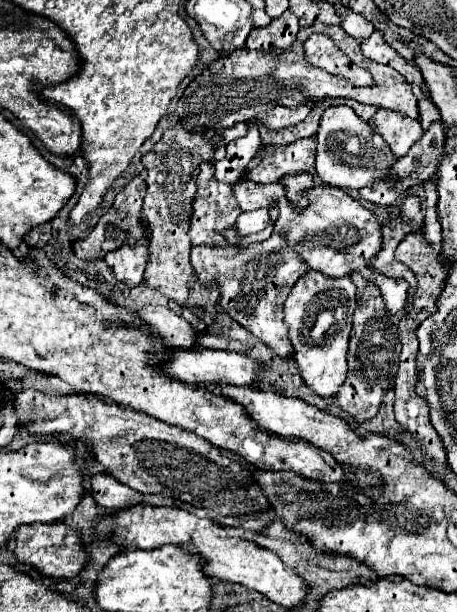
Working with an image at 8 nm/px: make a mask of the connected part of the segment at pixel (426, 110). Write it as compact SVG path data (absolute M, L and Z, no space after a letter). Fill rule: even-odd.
M417 84L413 86L413 93L418 98L418 104L420 108L420 123L423 130L427 130L435 120L441 119L439 110L435 104L424 94L423 90L417 86Z

